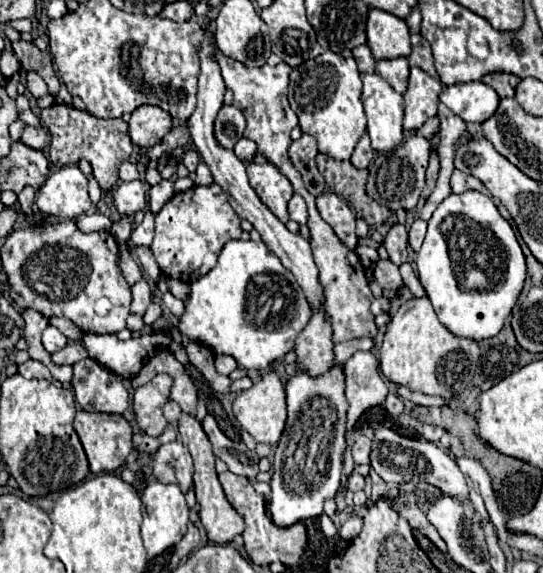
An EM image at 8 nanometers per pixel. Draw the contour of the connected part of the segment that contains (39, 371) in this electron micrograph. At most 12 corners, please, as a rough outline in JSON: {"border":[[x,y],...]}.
{"border":[[36,360],[18,366],[24,378],[46,378],[58,384],[50,376],[48,368]]}

